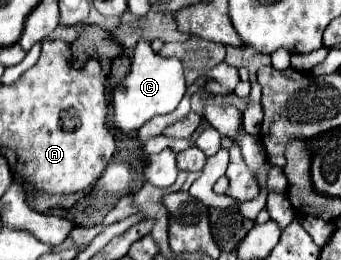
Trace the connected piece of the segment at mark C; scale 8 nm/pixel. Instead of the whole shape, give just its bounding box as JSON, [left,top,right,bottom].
[112,39,186,131]

